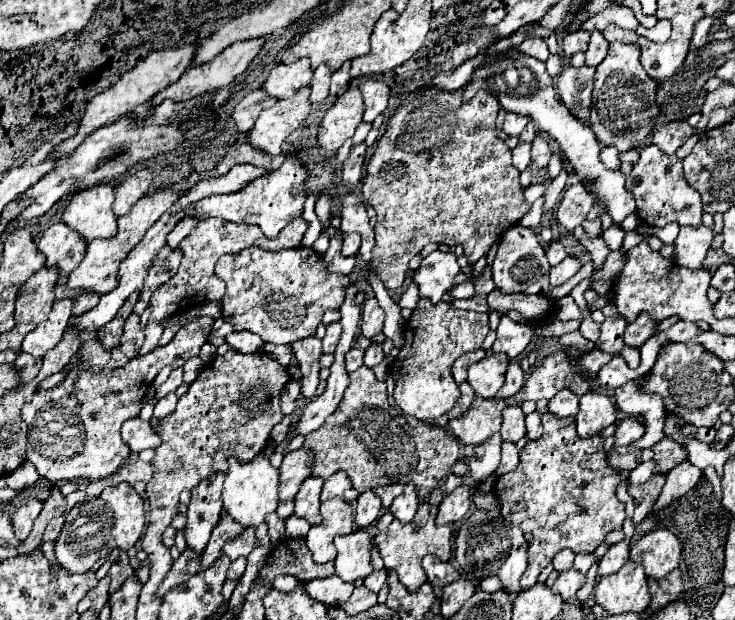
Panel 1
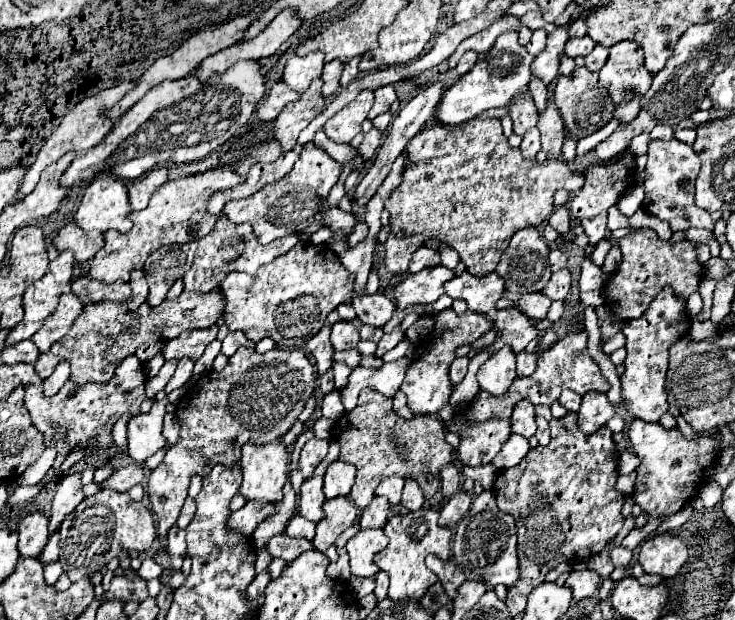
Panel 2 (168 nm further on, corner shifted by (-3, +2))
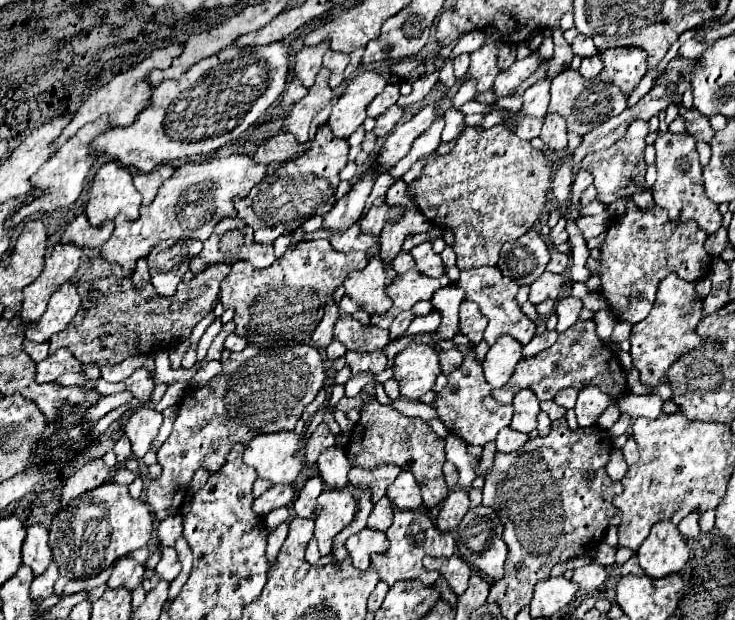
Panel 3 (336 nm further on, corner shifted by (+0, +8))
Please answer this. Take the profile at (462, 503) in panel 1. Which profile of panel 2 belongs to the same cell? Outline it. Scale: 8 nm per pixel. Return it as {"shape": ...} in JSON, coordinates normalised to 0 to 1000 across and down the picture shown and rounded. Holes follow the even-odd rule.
{"shape":[[[622,792],[614,805],[603,811],[597,847],[600,850],[622,847],[630,837],[630,831],[638,824],[638,818],[641,818],[641,802],[633,792]]]}

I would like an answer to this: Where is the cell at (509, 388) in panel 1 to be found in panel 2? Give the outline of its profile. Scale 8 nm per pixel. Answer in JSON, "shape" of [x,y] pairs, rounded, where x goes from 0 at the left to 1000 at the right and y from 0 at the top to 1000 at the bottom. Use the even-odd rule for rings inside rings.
{"shape":[[[703,569],[703,605],[720,608],[731,592],[731,569]]]}

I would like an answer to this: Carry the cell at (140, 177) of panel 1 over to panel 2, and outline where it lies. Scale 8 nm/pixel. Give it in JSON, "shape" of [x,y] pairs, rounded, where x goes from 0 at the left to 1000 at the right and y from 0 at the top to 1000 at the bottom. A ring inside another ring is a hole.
{"shape":[[[224,269],[208,273],[205,279],[195,282],[192,289],[184,289],[184,292],[176,298],[178,337],[181,337],[181,340],[197,337],[200,327],[203,327],[203,318],[208,315],[208,308],[211,308],[214,302],[219,302],[224,292],[227,292],[227,273],[224,273]]]}

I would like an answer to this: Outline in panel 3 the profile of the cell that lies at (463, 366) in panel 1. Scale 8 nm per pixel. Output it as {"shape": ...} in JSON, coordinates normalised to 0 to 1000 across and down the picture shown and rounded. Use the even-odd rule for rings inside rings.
{"shape":[[[612,560],[612,563],[599,566],[596,576],[599,576],[599,595],[601,595],[604,605],[612,605],[612,602],[615,602],[618,595],[623,595],[623,592],[629,589],[629,582],[631,582],[629,566],[620,563],[620,560]]]}

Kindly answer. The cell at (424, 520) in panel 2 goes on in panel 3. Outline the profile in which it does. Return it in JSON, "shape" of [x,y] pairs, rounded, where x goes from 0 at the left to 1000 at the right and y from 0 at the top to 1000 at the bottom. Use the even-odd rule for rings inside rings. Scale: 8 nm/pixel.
{"shape":[[[571,821],[539,824],[536,840],[528,850],[528,873],[531,873],[531,885],[525,892],[506,895],[506,915],[514,921],[520,937],[531,940],[531,947],[547,934],[571,934],[577,944],[590,944],[590,937],[599,931],[599,924],[580,921],[574,915],[574,898],[577,895],[588,895],[588,898],[618,895],[618,866],[612,860],[601,860],[585,837],[585,831]]]}

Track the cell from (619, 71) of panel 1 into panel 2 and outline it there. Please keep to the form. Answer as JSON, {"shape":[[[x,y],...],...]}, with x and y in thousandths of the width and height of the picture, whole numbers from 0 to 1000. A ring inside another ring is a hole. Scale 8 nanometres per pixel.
{"shape":[[[845,66],[829,79],[829,95],[823,108],[815,115],[815,134],[820,134],[823,144],[829,144],[834,166],[837,166],[837,185],[845,189],[848,198],[859,198],[869,182],[869,163],[872,153],[880,150],[886,140],[886,118],[875,105],[875,79],[864,66]]]}

